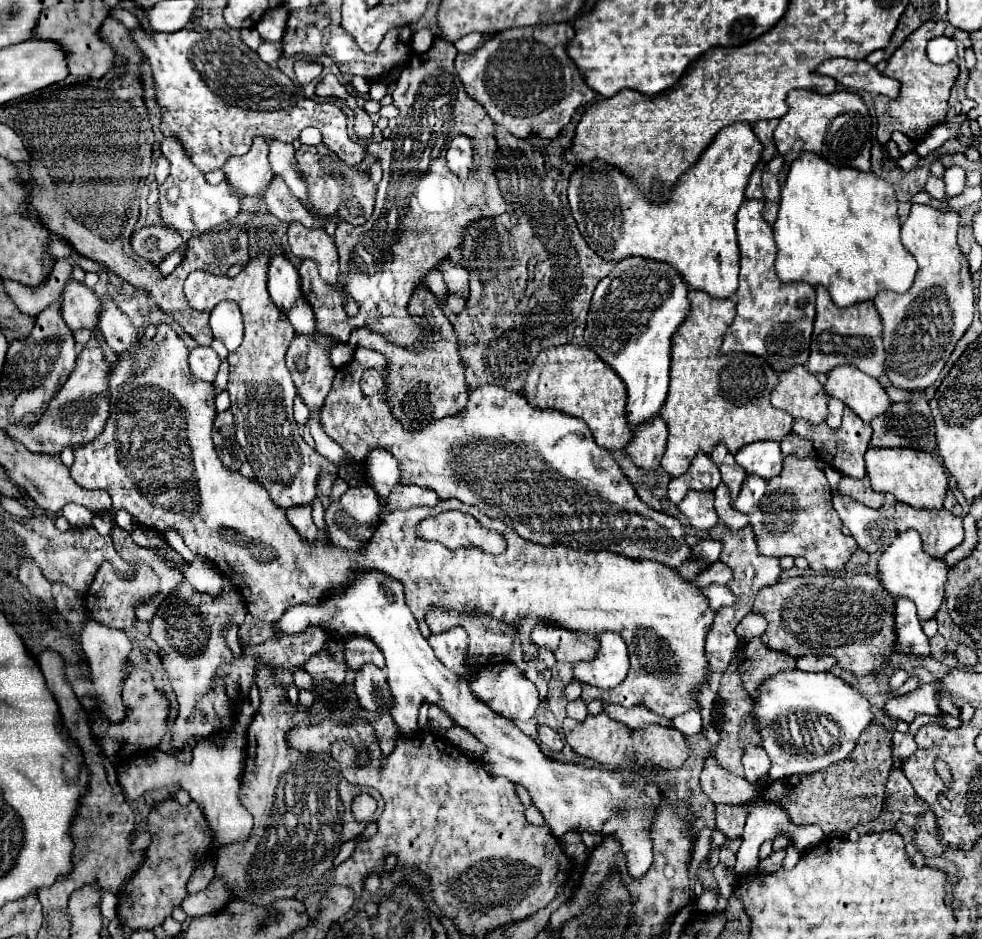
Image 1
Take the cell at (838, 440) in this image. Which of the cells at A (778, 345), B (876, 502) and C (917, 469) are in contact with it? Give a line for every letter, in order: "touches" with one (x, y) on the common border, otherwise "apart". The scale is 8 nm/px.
A: apart
B: touches (854, 477)
C: touches (864, 461)

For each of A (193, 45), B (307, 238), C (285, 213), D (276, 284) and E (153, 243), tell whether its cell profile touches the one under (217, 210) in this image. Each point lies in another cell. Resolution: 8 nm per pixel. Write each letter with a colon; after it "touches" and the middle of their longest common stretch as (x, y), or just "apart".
A: touches (186, 153)
B: apart
C: apart
D: apart
E: touches (171, 227)

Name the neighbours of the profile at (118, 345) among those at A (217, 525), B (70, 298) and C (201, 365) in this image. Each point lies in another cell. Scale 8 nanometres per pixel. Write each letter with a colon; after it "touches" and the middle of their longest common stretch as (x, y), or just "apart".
A: touches (131, 349)
B: touches (99, 313)
C: apart

